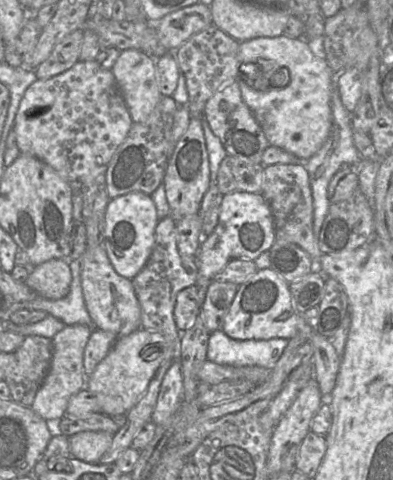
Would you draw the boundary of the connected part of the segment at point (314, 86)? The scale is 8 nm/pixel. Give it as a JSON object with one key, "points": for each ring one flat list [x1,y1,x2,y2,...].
{"points":[[258,37,239,43,237,83,243,101,261,126,268,142,301,160,314,155,331,128,330,98,336,80,324,52,315,54,305,37]]}

